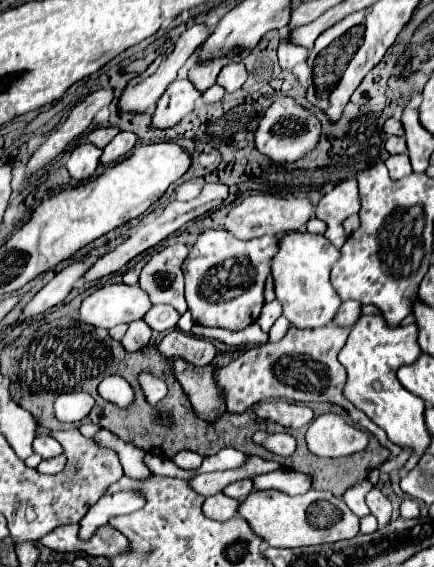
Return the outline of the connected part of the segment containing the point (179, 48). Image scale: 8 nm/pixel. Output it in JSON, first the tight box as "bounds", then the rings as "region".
{"bounds":[118,24,210,112],"region":[[[194,24],[192,28],[188,28],[188,30],[176,40],[174,46],[170,46],[164,54],[160,54],[160,56],[152,62],[152,66],[150,66],[142,76],[134,78],[134,80],[126,86],[126,90],[122,92],[122,98],[120,98],[120,102],[118,102],[120,110],[122,110],[122,112],[144,112],[144,110],[156,106],[158,98],[164,94],[164,90],[168,88],[168,84],[170,84],[172,80],[176,80],[178,70],[188,62],[188,58],[202,46],[202,42],[204,42],[208,36],[210,36],[210,28],[208,28],[206,24]]]}

